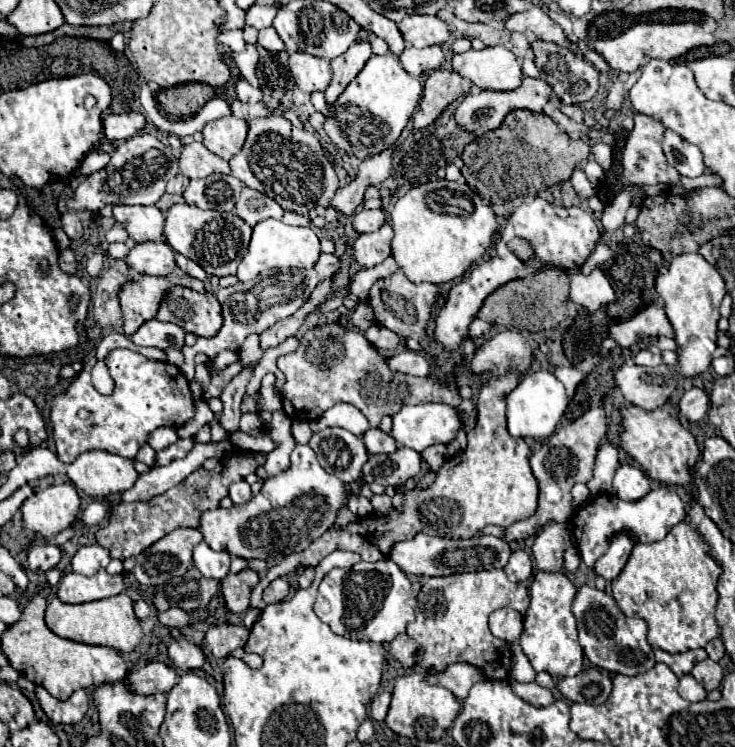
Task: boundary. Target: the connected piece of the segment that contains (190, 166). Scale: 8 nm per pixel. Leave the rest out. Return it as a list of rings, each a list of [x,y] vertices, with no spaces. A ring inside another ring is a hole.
[[[192,142],[184,146],[178,166],[180,166],[180,174],[186,178],[206,178],[210,174],[230,174],[228,162],[218,158],[210,150],[206,150],[202,142]]]

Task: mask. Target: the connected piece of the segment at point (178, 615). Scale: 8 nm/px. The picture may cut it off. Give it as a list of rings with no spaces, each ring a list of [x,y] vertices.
[[[170,608],[166,612],[158,612],[158,620],[164,626],[176,626],[176,628],[184,628],[190,624],[190,616],[180,608]]]

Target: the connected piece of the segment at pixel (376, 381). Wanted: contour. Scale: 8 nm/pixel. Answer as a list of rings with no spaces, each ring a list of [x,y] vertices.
[[[328,322],[306,330],[300,338],[296,352],[280,356],[280,370],[286,374],[282,388],[282,406],[292,420],[316,420],[328,408],[338,402],[356,406],[370,422],[372,428],[380,426],[380,420],[388,414],[394,416],[402,406],[424,404],[424,402],[446,402],[460,406],[462,398],[458,392],[458,376],[446,374],[446,384],[440,380],[416,378],[410,374],[394,374],[386,366],[388,356],[378,352],[356,328],[342,326],[340,322]]]

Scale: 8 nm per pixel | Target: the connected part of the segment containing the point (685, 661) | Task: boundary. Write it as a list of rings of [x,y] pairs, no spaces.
[[[704,648],[688,650],[681,654],[668,654],[664,650],[656,650],[654,654],[656,654],[656,662],[664,662],[678,678],[684,674],[690,674],[690,670],[694,668],[697,662],[708,657]]]

